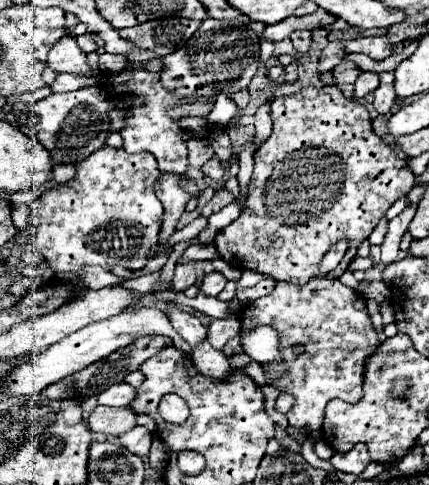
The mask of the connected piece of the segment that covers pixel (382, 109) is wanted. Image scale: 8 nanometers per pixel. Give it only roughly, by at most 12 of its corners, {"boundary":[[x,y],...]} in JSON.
{"boundary":[[380,74],[380,86],[374,92],[374,108],[388,114],[394,104],[394,74]]}

